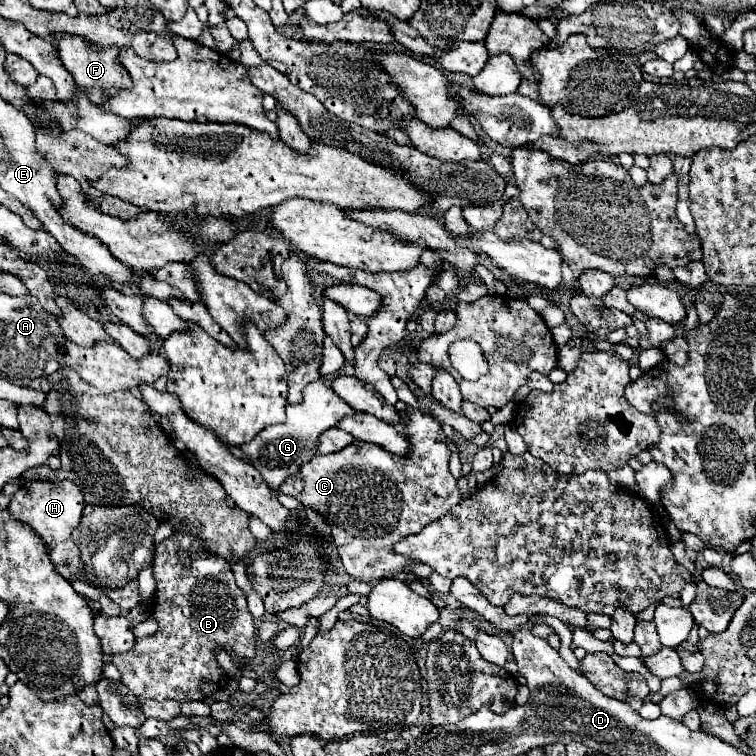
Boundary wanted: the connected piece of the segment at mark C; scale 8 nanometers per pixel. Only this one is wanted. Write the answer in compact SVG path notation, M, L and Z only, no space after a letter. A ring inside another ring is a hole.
M413 408L407 412L405 418L407 418L405 436L413 448L409 456L399 458L379 446L357 440L341 452L327 454L327 456L315 456L311 462L301 466L299 476L303 478L304 489L300 494L293 488L293 478L287 478L287 482L279 488L283 494L298 498L304 506L323 514L323 518L331 526L333 544L337 548L337 554L341 558L345 572L361 582L397 578L403 572L403 568L409 564L409 560L403 556L397 556L391 550L393 544L403 540L409 534L421 532L421 528L439 520L443 514L451 510L451 506L455 506L461 500L457 480L449 472L451 452L445 444L445 434L441 430L441 424L433 416L423 416L419 410L413 410Z

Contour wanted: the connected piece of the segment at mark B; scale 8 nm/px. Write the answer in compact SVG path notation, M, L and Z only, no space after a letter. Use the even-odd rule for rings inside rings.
M175 532L157 544L153 574L157 592L151 616L159 622L159 630L153 636L137 638L133 650L113 654L113 664L121 672L121 682L139 700L175 700L181 704L203 700L199 690L203 678L211 680L215 688L223 688L227 682L227 672L215 660L215 648L225 648L239 666L243 666L243 660L251 660L255 654L257 628L247 608L247 598L235 584L229 562L207 554L193 534ZM185 548L195 552L191 558L191 568L185 568L179 560L179 550Z

